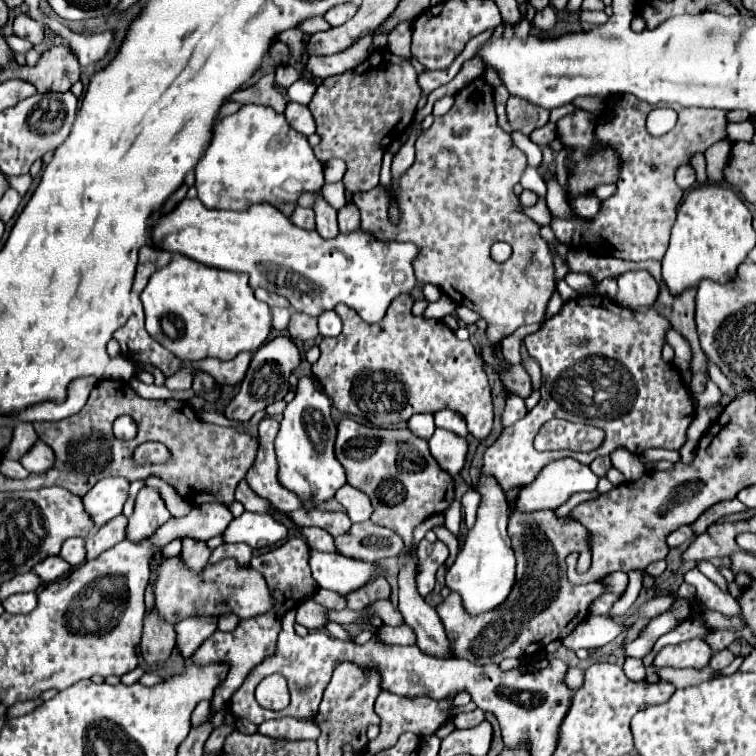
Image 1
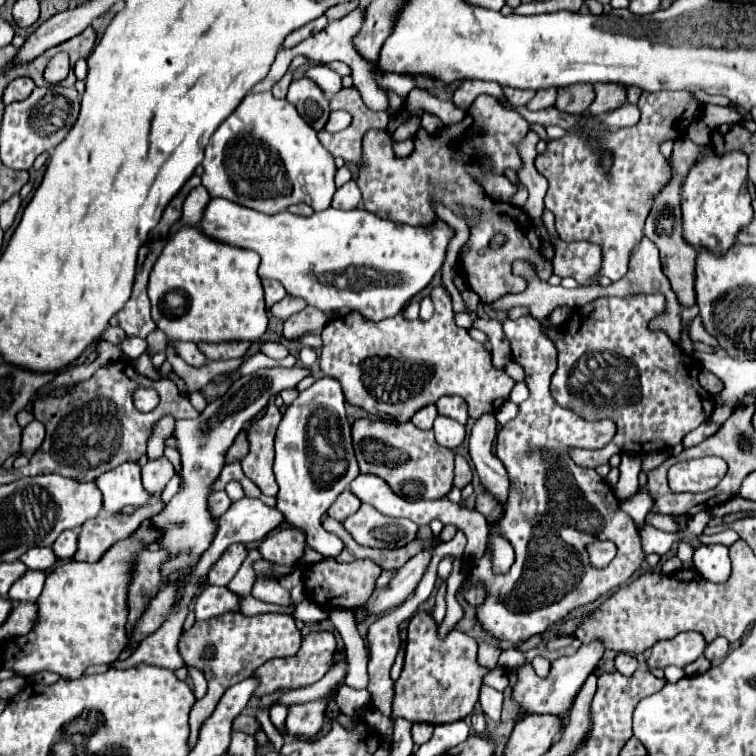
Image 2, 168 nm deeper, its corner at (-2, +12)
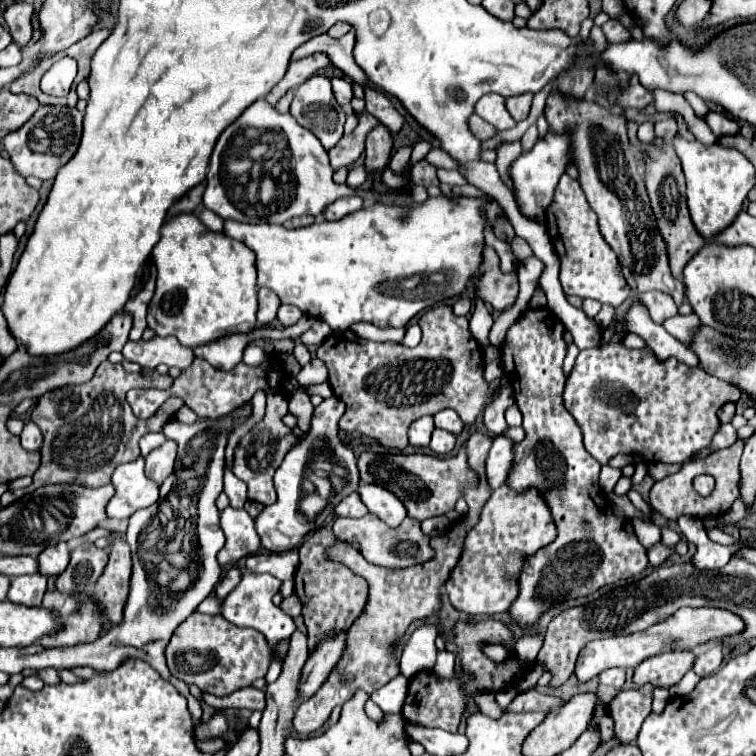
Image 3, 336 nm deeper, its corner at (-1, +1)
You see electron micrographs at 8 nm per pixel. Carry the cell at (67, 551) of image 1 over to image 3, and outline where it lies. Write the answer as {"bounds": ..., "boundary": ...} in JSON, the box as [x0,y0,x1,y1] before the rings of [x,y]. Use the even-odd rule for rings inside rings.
{"bounds":[38,541,70,575],"boundary":[[[60,541],[42,551],[42,555],[38,557],[38,567],[40,573],[44,575],[60,575],[68,567],[68,561],[70,561],[70,549],[64,541]]]}

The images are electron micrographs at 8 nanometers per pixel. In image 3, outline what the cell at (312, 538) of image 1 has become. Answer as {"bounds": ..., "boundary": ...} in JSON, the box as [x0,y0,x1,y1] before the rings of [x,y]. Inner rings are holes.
{"bounds":[292,433,492,737],"boundary":[[[486,433],[470,435],[470,439],[466,443],[466,455],[468,455],[468,467],[478,475],[478,485],[466,487],[462,491],[462,497],[466,499],[466,503],[470,507],[468,515],[466,515],[466,523],[462,519],[460,523],[450,527],[450,535],[446,533],[446,535],[432,539],[430,547],[434,549],[434,557],[428,563],[420,563],[420,565],[412,565],[412,567],[404,567],[404,569],[386,569],[386,567],[368,563],[356,551],[356,547],[352,547],[348,543],[334,543],[332,547],[328,547],[327,558],[329,560],[346,565],[352,573],[362,575],[368,581],[370,599],[368,599],[368,607],[364,609],[364,615],[360,615],[360,619],[356,619],[356,623],[348,631],[348,643],[346,643],[344,657],[338,661],[338,665],[328,675],[324,685],[308,701],[298,705],[294,721],[292,721],[294,731],[298,735],[306,737],[306,735],[318,731],[328,721],[332,709],[336,705],[342,705],[344,701],[348,701],[356,689],[364,689],[370,695],[398,675],[398,661],[394,661],[392,645],[404,635],[406,627],[412,621],[426,619],[440,609],[438,591],[446,583],[448,575],[452,573],[452,567],[456,567],[460,553],[462,553],[462,541],[464,541],[466,533],[476,525],[480,507],[482,507],[482,503],[486,503],[486,499],[490,495],[490,489],[486,485],[486,475],[484,475],[484,463],[486,463],[490,445],[492,445],[490,435],[486,435]]]}

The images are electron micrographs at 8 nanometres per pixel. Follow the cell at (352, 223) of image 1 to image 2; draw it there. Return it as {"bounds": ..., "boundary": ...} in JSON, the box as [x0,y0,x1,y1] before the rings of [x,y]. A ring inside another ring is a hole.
{"bounds":[331,180,361,210],"boundary":[[[349,180],[341,188],[337,188],[331,206],[333,208],[341,208],[341,210],[351,210],[351,208],[361,206],[361,192],[357,188],[357,182],[355,180]]]}

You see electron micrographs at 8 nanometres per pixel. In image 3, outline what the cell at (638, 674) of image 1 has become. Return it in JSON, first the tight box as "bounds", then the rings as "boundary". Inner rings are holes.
{"bounds":[600,669,626,689],"boundary":[[[608,669],[600,673],[600,683],[604,685],[612,685],[616,689],[622,689],[622,685],[626,683],[626,671],[624,669]]]}

